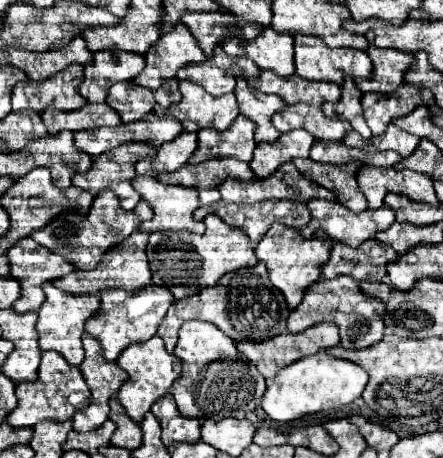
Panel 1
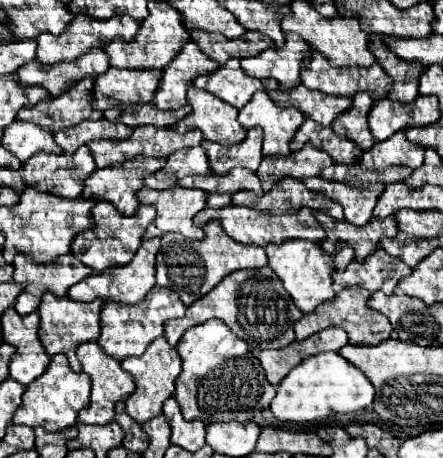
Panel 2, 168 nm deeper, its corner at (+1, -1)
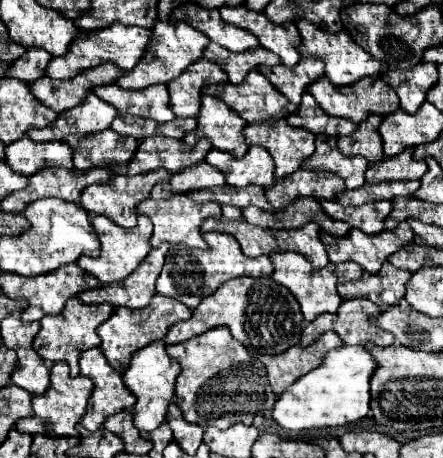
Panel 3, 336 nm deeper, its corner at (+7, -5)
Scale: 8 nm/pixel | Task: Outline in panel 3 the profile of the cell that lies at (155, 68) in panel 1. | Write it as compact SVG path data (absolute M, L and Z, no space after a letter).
M200 59L192 63L180 77L168 83L170 91L170 107L176 117L196 117L200 111L200 95L208 85L224 85L228 83L228 75L224 69L208 59Z

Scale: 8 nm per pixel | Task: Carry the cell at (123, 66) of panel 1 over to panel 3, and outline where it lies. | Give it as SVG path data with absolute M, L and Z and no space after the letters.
M104 85L104 87L96 87L94 91L96 95L100 95L100 99L114 105L120 115L128 113L128 115L148 117L158 123L174 119L166 85L148 87L144 91L126 91L118 85Z

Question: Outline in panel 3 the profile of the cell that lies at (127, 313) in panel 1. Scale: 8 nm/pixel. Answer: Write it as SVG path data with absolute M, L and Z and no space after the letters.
M154 295L152 303L150 303L148 307L144 307L144 309L118 307L118 309L112 313L112 317L110 317L106 323L102 323L102 325L98 327L98 335L100 335L100 339L102 339L100 349L104 351L108 363L110 363L116 371L124 373L124 371L128 369L128 365L130 365L130 359L132 359L134 351L146 347L146 345L152 343L152 341L164 339L164 335L168 333L168 329L170 329L174 323L186 321L186 319L190 319L190 317L192 317L192 309L190 309L190 307L184 307L184 303L180 303L180 301L176 301L176 299L168 299L168 297L164 297L164 295Z

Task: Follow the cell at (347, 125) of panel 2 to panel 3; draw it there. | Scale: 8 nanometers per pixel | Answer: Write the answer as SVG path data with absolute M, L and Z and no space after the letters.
M370 115L368 121L360 123L358 131L354 131L350 137L338 137L338 149L344 155L362 155L368 163L376 163L378 159L384 159L382 139L378 133L382 121L384 117Z

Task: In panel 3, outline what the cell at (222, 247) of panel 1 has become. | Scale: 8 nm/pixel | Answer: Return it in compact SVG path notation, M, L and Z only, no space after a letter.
M206 233L204 241L208 243L208 249L190 249L186 245L172 245L170 253L166 255L166 263L162 269L162 275L158 279L158 293L172 297L190 309L198 307L200 301L208 295L212 295L224 281L234 277L268 277L272 275L274 267L272 261L266 255L260 255L256 259L246 257L240 251L240 245L236 239L228 233Z

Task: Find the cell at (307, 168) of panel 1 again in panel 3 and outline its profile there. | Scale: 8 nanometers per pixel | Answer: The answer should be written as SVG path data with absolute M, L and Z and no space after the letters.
M320 201L326 215L336 221L344 221L356 229L362 229L368 235L384 231L384 219L392 211L390 201L366 203L364 207L342 207L338 201Z

